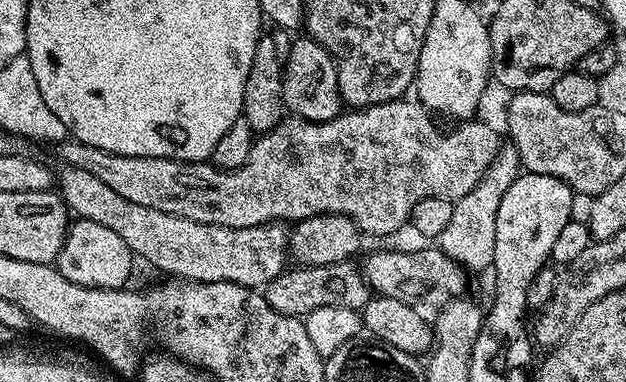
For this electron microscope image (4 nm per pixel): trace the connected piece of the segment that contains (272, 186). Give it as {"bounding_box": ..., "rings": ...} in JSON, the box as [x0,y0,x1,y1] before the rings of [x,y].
{"bounding_box":[57,97,501,235],"rings":[[[411,97],[394,99],[388,103],[373,105],[372,107],[351,109],[329,121],[321,121],[320,123],[298,117],[287,117],[284,118],[282,123],[276,125],[272,131],[262,132],[256,138],[253,149],[249,149],[249,161],[245,161],[245,165],[241,165],[232,171],[221,171],[210,161],[186,163],[180,159],[166,159],[165,157],[125,157],[121,153],[109,153],[109,149],[97,149],[97,145],[79,143],[70,137],[58,144],[57,151],[59,151],[60,164],[85,169],[85,173],[93,173],[93,177],[99,178],[104,185],[109,185],[109,189],[115,190],[120,197],[125,197],[128,201],[135,202],[136,205],[145,205],[149,209],[161,209],[161,213],[169,213],[173,217],[181,217],[209,225],[221,225],[222,227],[256,227],[262,223],[278,223],[288,221],[287,219],[298,221],[318,215],[344,215],[357,224],[360,232],[367,234],[368,231],[371,235],[391,235],[394,231],[401,230],[403,226],[405,228],[408,226],[411,210],[413,205],[417,205],[417,201],[421,201],[425,197],[441,197],[452,201],[465,197],[465,193],[469,193],[469,189],[473,189],[477,185],[477,181],[481,181],[481,177],[485,177],[489,165],[493,165],[493,159],[497,157],[499,152],[501,146],[499,135],[487,123],[463,121],[455,125],[451,132],[447,132],[442,131],[431,119],[434,119],[432,112]]]}

